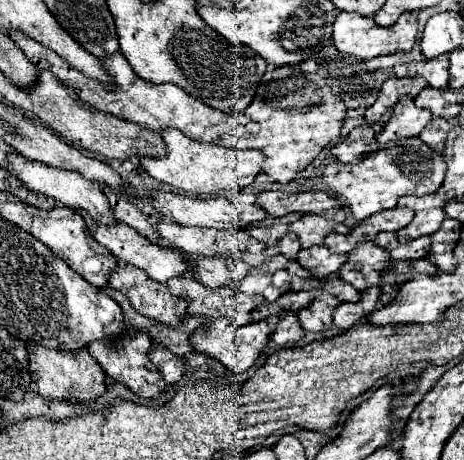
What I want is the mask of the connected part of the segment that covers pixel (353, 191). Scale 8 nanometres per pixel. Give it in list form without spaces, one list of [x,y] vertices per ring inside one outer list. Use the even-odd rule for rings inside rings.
[[[402,137],[398,143],[368,153],[358,163],[334,161],[322,169],[322,183],[344,199],[346,209],[356,221],[362,221],[382,209],[396,207],[396,201],[404,195],[428,195],[434,193],[444,179],[446,163],[440,153],[430,151],[418,137]]]

